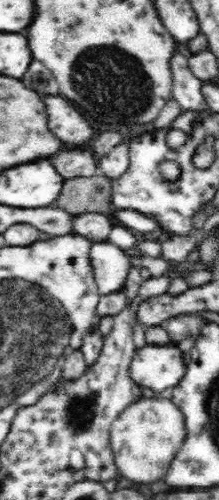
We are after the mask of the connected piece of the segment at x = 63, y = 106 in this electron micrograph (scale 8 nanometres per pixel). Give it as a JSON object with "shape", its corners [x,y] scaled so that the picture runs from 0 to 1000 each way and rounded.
{"shape":[[[215,192],[215,208],[233,208],[233,264],[251,264],[269,280],[370,288],[425,272],[416,252],[352,220],[306,208],[306,200],[269,192]]]}

